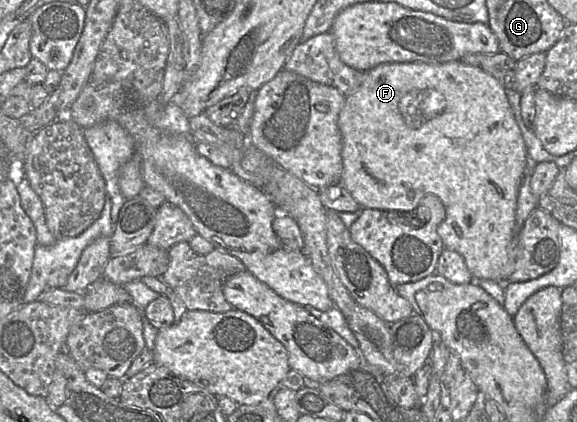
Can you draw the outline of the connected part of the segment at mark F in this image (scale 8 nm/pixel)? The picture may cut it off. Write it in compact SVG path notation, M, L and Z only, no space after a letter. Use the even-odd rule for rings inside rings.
M461 60L443 64L427 64L423 62L382 63L362 72L362 80L358 87L345 98L339 113L338 127L342 136L342 174L340 184L344 186L354 199L365 209L378 209L399 213L415 213L420 201L428 194L436 195L442 201L446 217L438 225L437 233L446 249L458 252L463 256L467 268L474 280L489 279L507 283L514 270L515 213L519 189L529 161L526 145L519 126L510 107L505 88L492 75L482 69L467 65Z

